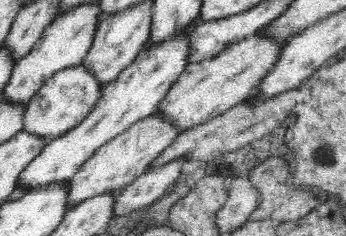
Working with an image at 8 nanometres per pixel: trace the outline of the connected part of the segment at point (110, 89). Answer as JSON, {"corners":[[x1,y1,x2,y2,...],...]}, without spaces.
{"corners":[[197,16,195,24,191,28,187,28,187,31,179,32,179,36,175,37,175,40,171,40,167,44,151,45,151,47,145,47,139,52,135,60,125,70,122,70,121,74,115,80,103,86,99,100,96,100,91,112,78,125,75,125,75,128,68,130,60,137,52,139,49,144,46,144,40,150,40,153,32,161,27,163,27,166,19,173,16,186,26,188,26,192,29,193,30,191,37,190,37,188,46,188,49,184,59,183,61,180,70,181,75,172,83,166,83,162,87,162,103,144,114,139,121,132,125,132,135,122,139,122,139,120,143,120,143,118,147,118,147,116,155,113,160,100,163,100,171,85,189,64,189,34,192,28,201,22,201,18]]}

